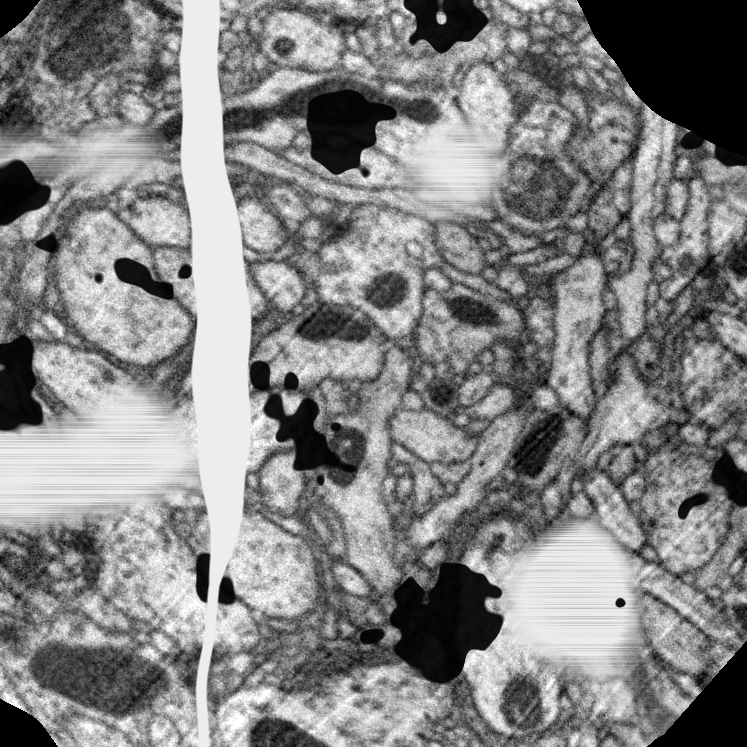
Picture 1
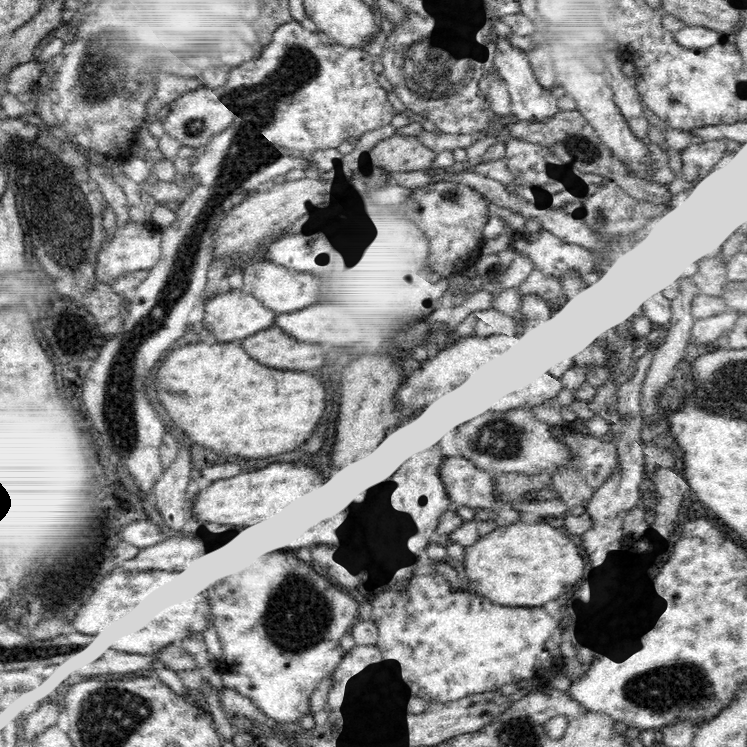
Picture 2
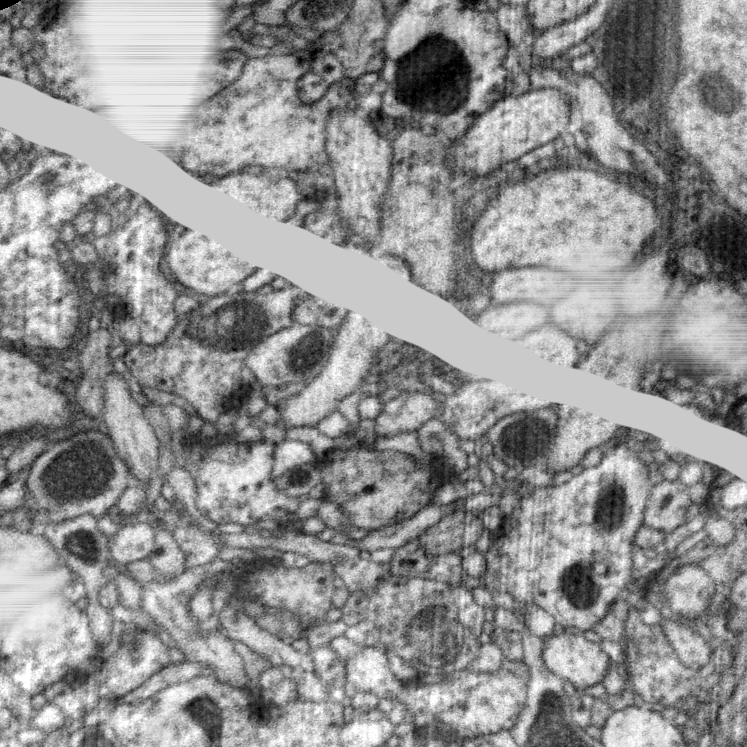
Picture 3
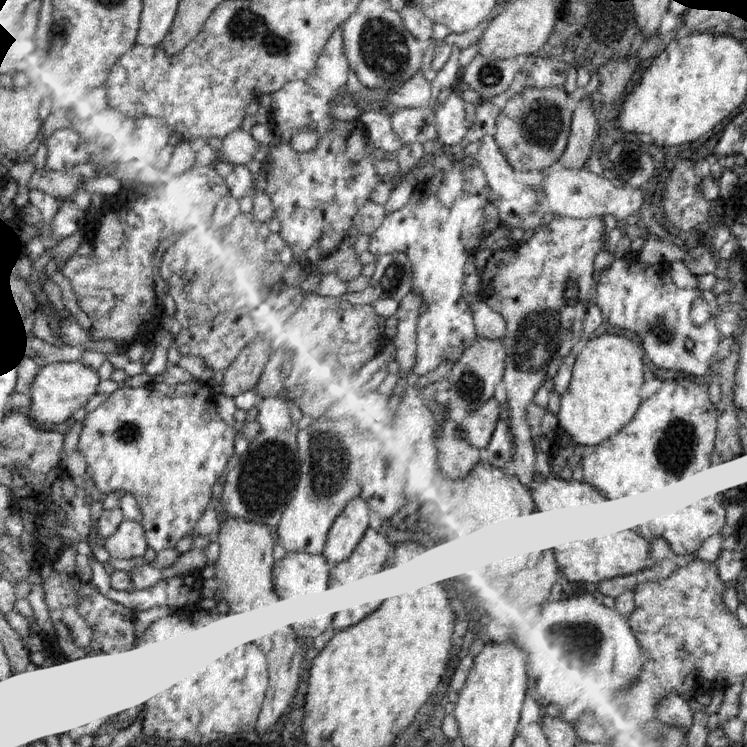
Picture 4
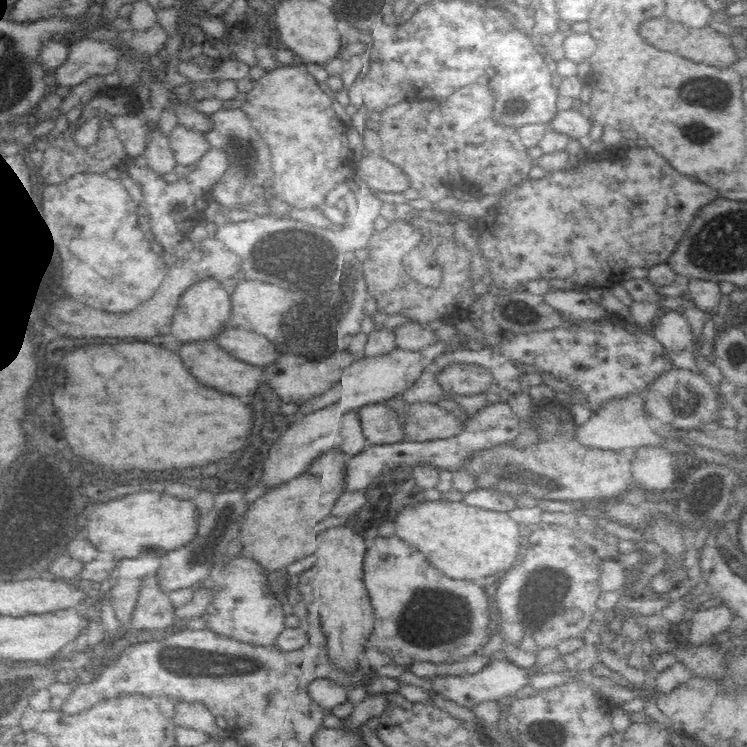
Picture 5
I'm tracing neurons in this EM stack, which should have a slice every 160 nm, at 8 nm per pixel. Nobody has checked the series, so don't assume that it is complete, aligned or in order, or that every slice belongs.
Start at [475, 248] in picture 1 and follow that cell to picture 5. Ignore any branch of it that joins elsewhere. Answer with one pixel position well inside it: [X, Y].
[380, 174]

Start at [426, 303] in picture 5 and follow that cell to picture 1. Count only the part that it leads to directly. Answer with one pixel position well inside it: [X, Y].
[459, 326]

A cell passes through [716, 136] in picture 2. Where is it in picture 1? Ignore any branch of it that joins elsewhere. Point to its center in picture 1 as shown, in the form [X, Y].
[746, 466]

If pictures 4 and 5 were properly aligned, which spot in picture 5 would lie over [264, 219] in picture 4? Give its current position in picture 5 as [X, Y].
[533, 171]

